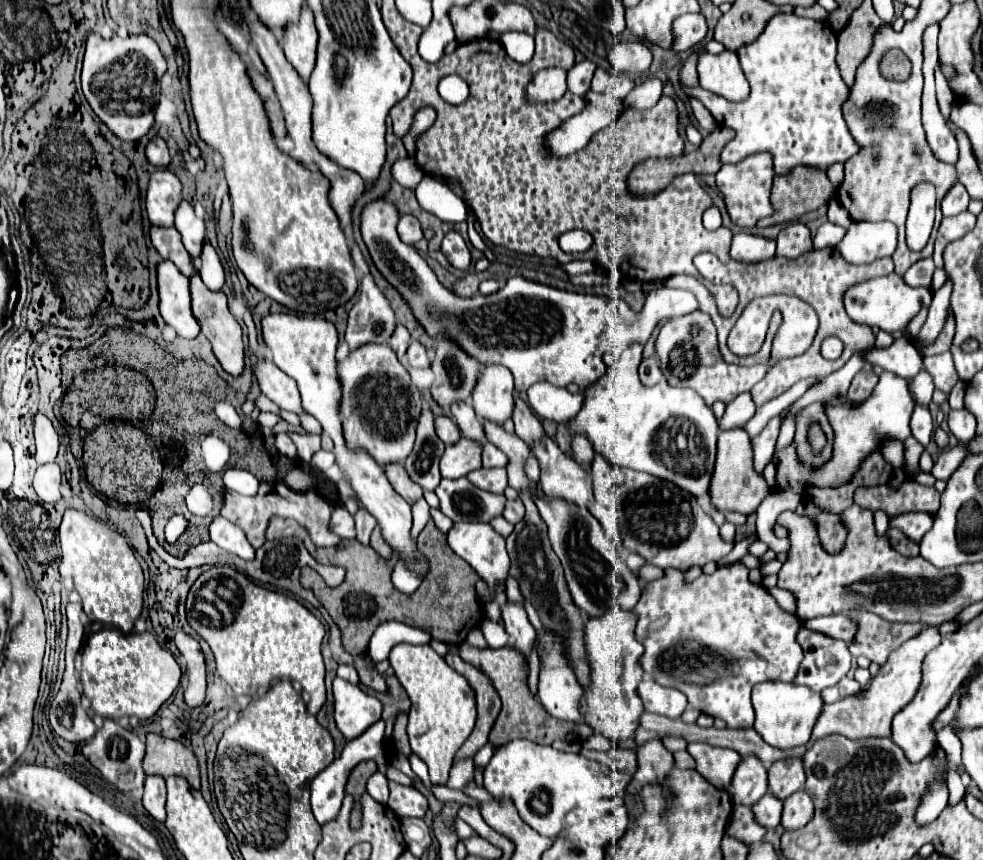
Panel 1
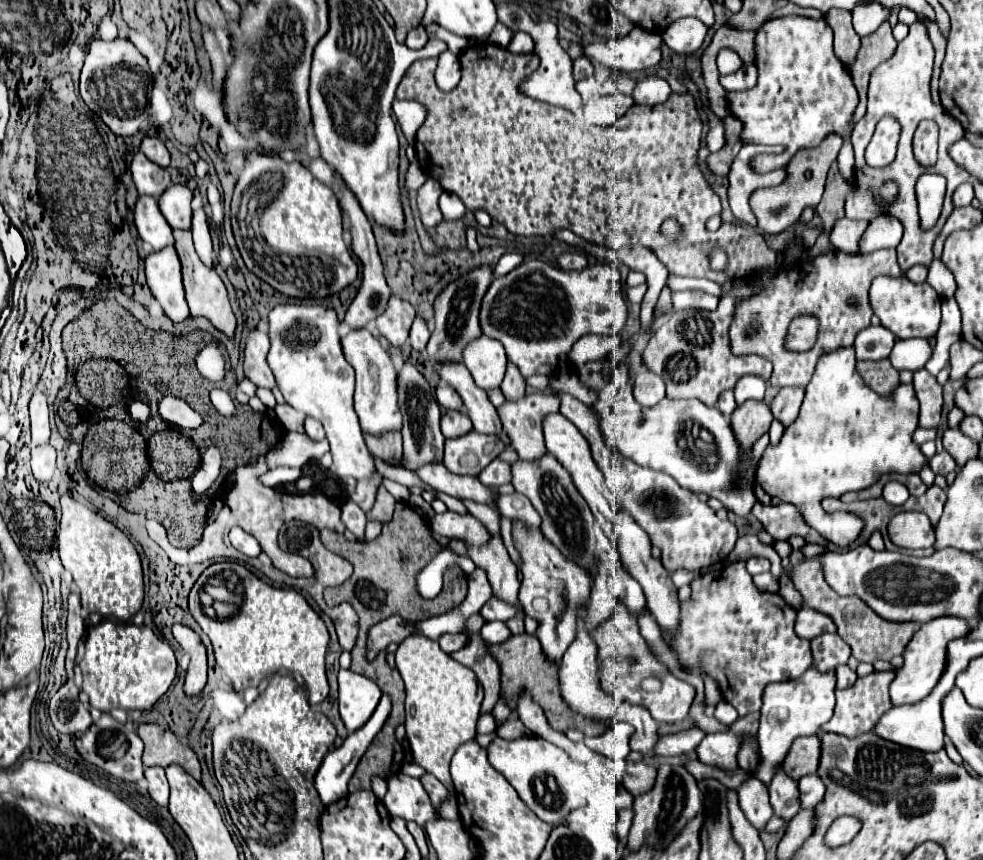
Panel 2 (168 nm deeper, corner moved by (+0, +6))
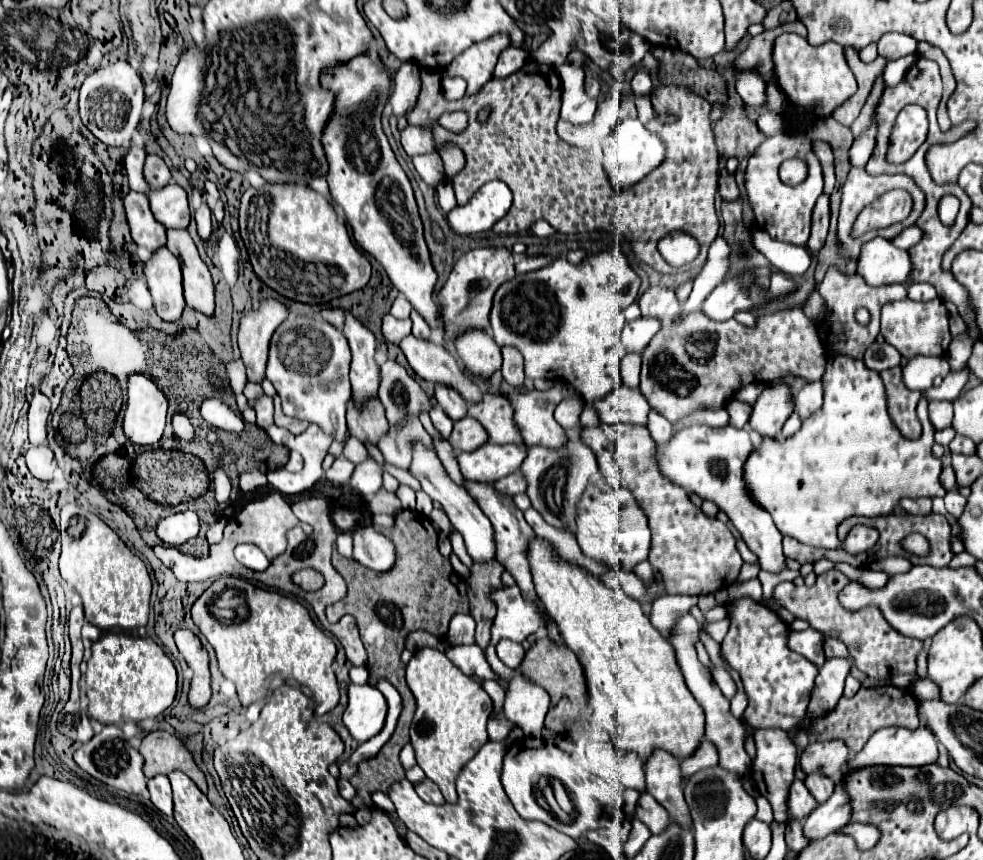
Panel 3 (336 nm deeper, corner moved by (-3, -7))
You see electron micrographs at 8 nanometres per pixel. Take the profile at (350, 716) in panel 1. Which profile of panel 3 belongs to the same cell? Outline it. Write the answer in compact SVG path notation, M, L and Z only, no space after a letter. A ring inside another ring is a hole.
M348 686L348 708L344 712L344 724L354 740L366 742L376 736L386 718L386 698L374 686Z

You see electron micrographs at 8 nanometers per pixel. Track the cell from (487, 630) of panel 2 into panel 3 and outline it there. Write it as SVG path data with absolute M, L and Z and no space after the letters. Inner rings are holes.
M500 640L496 644L496 654L498 658L512 670L518 668L518 664L522 662L524 658L524 648L518 644L518 642L512 642L512 640Z

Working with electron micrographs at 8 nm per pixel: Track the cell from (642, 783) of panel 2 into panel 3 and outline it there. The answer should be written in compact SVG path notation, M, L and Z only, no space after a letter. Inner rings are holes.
M650 792L640 794L636 804L636 818L644 822L650 828L650 832L662 832L662 828L666 828L670 820L666 808L662 808L662 804L658 804L658 800L650 796Z

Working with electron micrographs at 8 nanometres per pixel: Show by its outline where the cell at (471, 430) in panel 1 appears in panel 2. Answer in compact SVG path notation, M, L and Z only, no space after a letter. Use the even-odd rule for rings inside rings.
M439 385L435 395L437 395L437 401L439 401L439 405L443 405L445 409L465 411L465 407L463 407L463 401L459 399L459 393L457 393L453 387L449 387L449 385Z

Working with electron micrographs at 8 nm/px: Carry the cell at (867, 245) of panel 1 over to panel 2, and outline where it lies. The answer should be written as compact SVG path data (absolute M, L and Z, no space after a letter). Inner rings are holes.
M881 215L875 221L869 223L867 231L861 237L861 253L871 253L877 249L887 249L887 247L897 247L903 235L903 225L899 219L891 215Z

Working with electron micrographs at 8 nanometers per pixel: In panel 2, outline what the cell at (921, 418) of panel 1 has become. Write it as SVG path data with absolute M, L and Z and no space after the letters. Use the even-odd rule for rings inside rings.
M925 369L915 373L913 385L917 391L917 399L921 403L919 425L937 427L941 423L941 411L943 411L943 387Z

